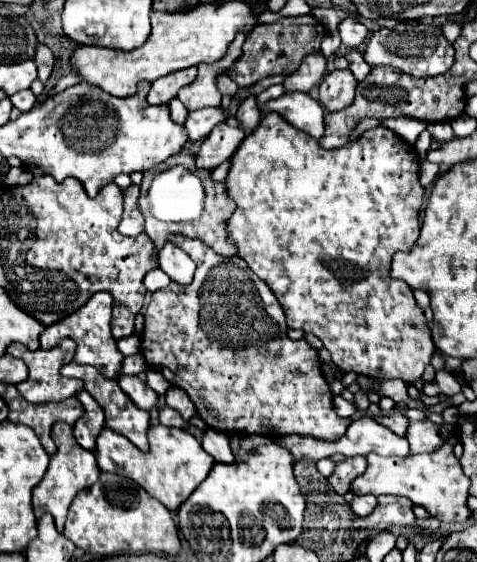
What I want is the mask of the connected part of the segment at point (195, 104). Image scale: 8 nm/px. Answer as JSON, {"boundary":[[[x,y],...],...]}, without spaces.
{"boundary":[[[245,35],[235,37],[229,45],[225,57],[221,61],[215,61],[213,65],[199,65],[199,75],[193,81],[193,85],[187,85],[177,93],[177,99],[187,107],[187,111],[197,111],[203,107],[217,107],[221,105],[221,93],[217,89],[217,77],[227,71],[235,59],[241,55],[241,47],[245,43]]]}

